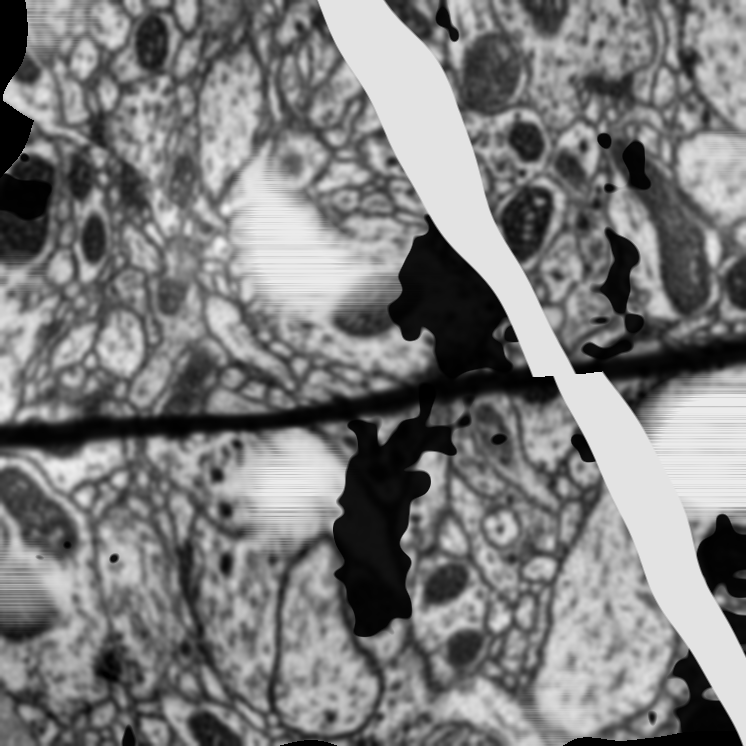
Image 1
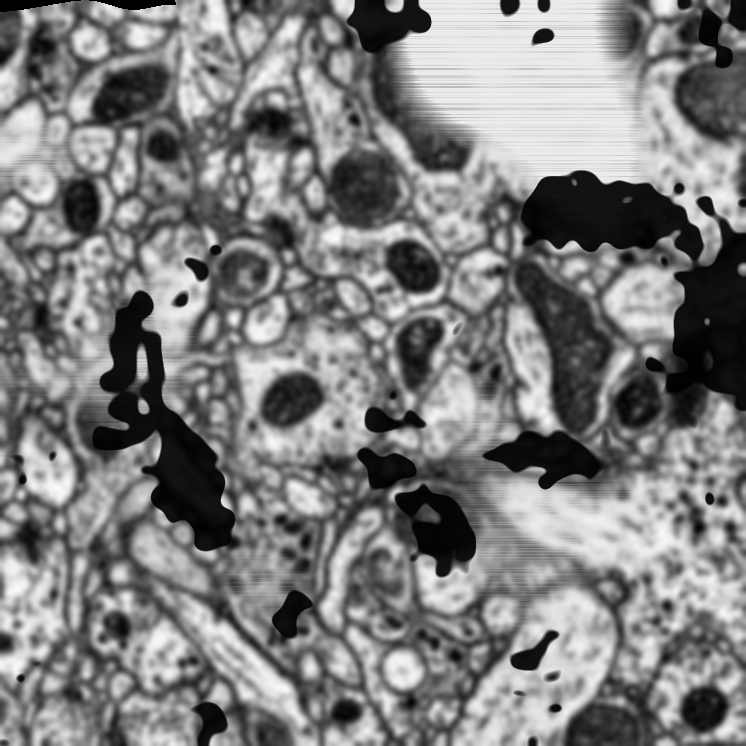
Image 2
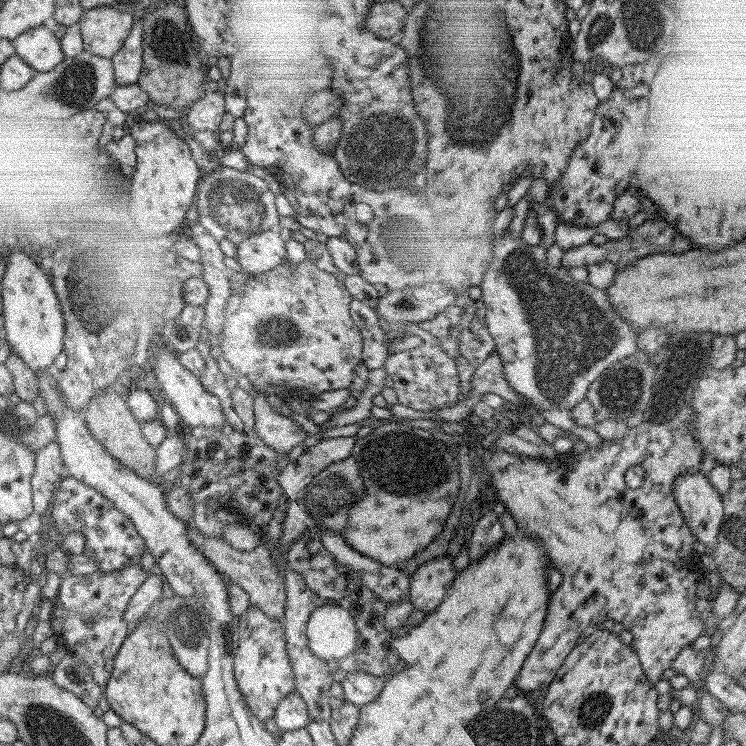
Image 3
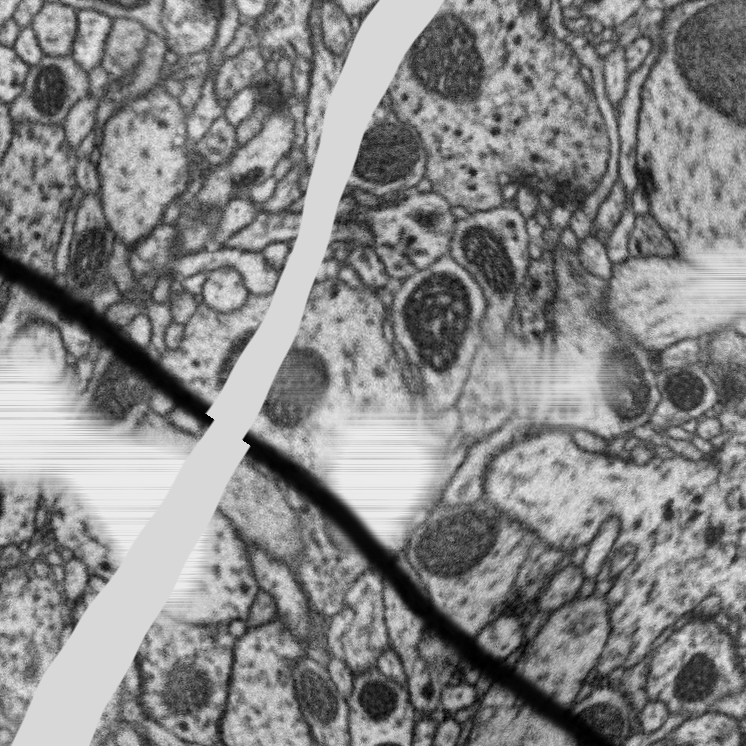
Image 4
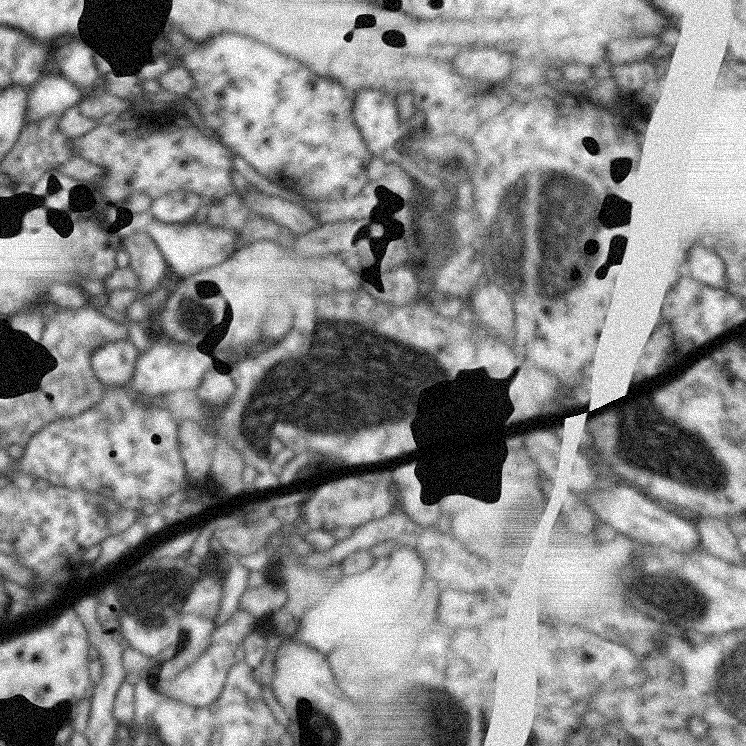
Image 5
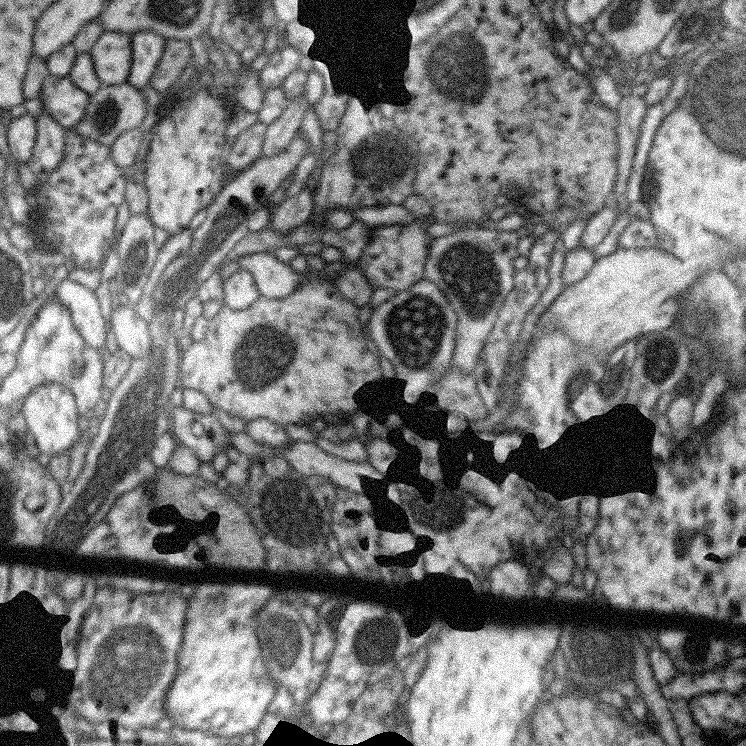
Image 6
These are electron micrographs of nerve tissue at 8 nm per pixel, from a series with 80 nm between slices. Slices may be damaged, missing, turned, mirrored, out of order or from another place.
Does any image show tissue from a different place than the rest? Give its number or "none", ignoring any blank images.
5

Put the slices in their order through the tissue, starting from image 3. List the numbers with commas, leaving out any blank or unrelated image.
3, 2, 1, 4, 6

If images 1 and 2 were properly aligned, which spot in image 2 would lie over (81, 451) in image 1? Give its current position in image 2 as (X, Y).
(26, 643)

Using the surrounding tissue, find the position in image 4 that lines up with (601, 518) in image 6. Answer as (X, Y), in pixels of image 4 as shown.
(625, 527)

